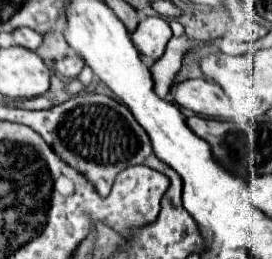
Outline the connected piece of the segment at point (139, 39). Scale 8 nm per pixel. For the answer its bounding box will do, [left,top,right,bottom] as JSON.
[130,17,172,61]

